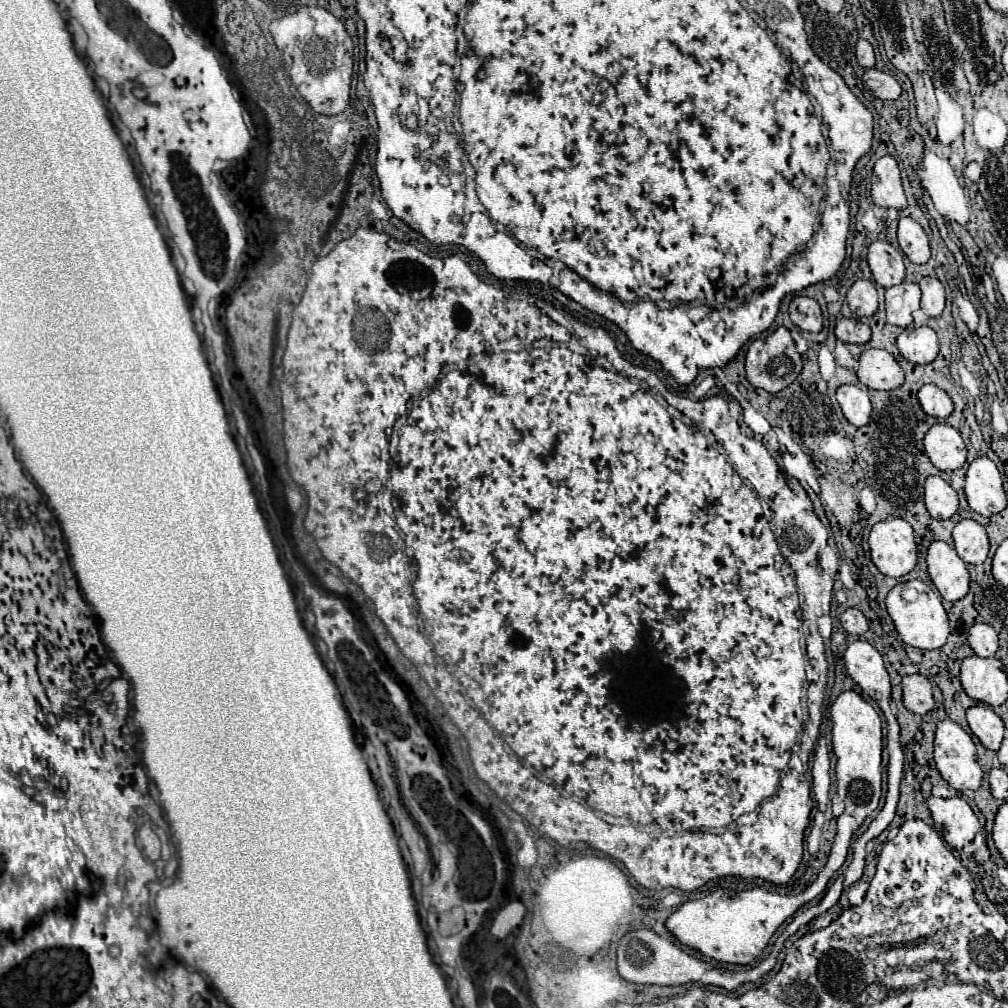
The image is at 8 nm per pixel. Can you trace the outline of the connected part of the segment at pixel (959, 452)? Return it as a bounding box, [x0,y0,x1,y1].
[924,423,966,473]

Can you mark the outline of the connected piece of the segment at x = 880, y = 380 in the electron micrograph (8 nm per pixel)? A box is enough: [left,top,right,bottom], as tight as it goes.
[856,349,906,391]

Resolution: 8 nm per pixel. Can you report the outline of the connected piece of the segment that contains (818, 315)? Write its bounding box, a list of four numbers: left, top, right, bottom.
[790,297,822,333]

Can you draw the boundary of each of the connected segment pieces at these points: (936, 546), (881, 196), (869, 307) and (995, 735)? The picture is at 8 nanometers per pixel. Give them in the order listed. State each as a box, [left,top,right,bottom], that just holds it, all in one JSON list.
[[926,541,970,601],[872,155,906,209],[846,281,878,317],[966,705,1004,751]]

